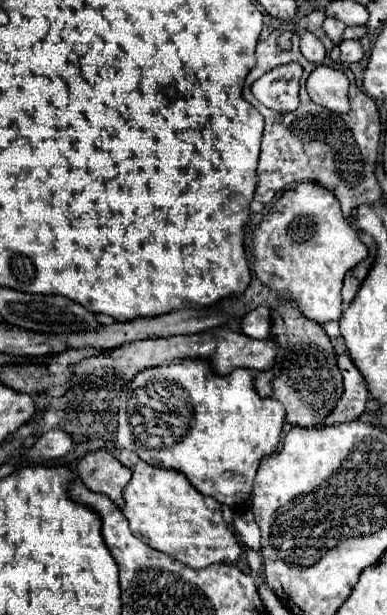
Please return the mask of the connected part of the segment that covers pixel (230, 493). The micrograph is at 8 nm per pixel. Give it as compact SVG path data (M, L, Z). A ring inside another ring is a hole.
M182 360L170 366L140 372L126 392L126 402L118 410L114 446L130 450L150 466L182 472L204 496L216 498L230 508L244 506L252 496L256 470L264 456L278 450L284 428L284 406L274 398L260 398L254 390L252 372L238 368L228 376L212 374L204 360Z

